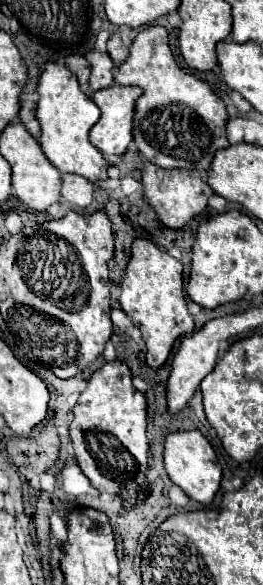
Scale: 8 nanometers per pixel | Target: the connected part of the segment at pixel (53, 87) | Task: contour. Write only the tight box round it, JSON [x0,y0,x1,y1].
[36,61,110,181]

